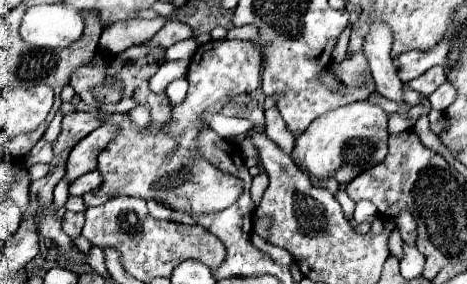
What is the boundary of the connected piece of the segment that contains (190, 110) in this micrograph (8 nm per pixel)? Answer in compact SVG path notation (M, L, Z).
M221 39L221 41L207 41L205 45L199 45L199 49L195 51L195 55L189 63L189 71L187 71L187 79L189 79L187 97L183 99L183 103L169 103L169 109L171 109L169 123L165 123L159 131L151 131L151 125L139 129L129 119L129 115L123 115L123 113L109 115L105 121L113 121L119 127L119 135L99 155L97 169L103 175L103 183L97 189L83 195L85 205L87 207L103 205L105 201L109 201L117 195L129 195L129 197L137 197L143 201L155 199L157 203L171 207L173 211L183 211L189 215L213 213L213 211L221 211L221 209L227 209L229 205L233 205L239 199L239 195L243 193L243 181L231 173L219 171L207 159L199 157L197 155L197 137L199 137L201 127L209 125L207 115L221 113L221 109L233 97L237 97L241 93L253 93L259 87L261 63L263 63L265 51L267 51L265 45L259 47L253 41Z

